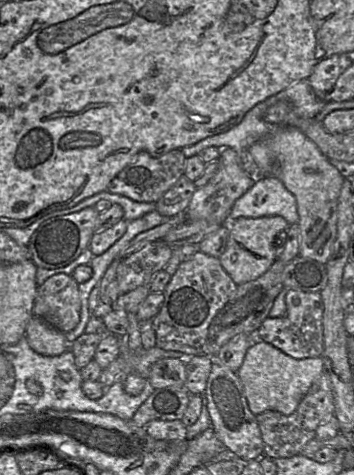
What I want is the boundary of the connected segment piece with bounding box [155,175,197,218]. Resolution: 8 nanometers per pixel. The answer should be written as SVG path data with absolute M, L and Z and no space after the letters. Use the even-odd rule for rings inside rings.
M182 175L155 203L156 211L168 218L184 214L196 189L194 183Z

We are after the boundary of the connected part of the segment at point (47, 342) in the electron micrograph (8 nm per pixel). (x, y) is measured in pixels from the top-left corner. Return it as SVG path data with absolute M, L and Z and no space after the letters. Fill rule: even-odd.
M36 316L27 324L25 336L30 347L44 356L58 356L70 349L64 332Z

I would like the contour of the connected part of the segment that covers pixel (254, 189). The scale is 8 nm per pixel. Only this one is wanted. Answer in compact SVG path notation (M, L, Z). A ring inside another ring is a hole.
M256 176L253 186L237 199L230 211L229 222L240 217L259 218L266 216L281 216L289 225L299 220L297 201L294 195L275 176Z

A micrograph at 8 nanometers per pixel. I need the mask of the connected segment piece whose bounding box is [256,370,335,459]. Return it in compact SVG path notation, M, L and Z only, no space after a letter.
M323 371L297 409L290 415L276 411L265 411L256 415L264 444L264 456L271 459L291 458L300 455L305 445L316 438L316 429L335 415L335 400L330 376Z

